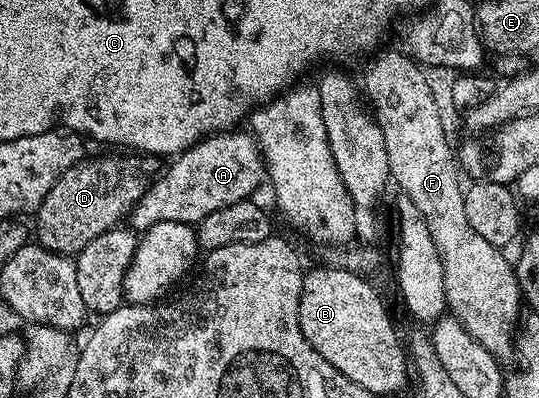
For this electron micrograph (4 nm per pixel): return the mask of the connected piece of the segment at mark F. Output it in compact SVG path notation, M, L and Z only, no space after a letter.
M378 49L372 55L374 58L366 64L365 75L359 82L383 132L390 179L394 183L397 181L400 193L409 198L411 204L415 204L415 208L419 208L427 224L427 232L439 252L439 260L443 266L445 305L448 313L457 318L459 324L467 328L467 332L471 332L471 336L475 336L475 340L479 340L483 348L487 348L487 352L494 354L498 360L504 359L504 354L514 353L515 335L518 333L519 319L523 314L523 299L514 263L510 259L508 262L498 247L487 244L487 240L483 240L483 236L479 236L479 232L475 232L475 228L467 224L465 190L457 179L459 166L455 161L455 150L454 147L453 150L449 147L449 142L445 139L445 122L441 119L441 106L433 95L432 84L425 79L426 71L413 59L401 53L400 49L380 50Z

